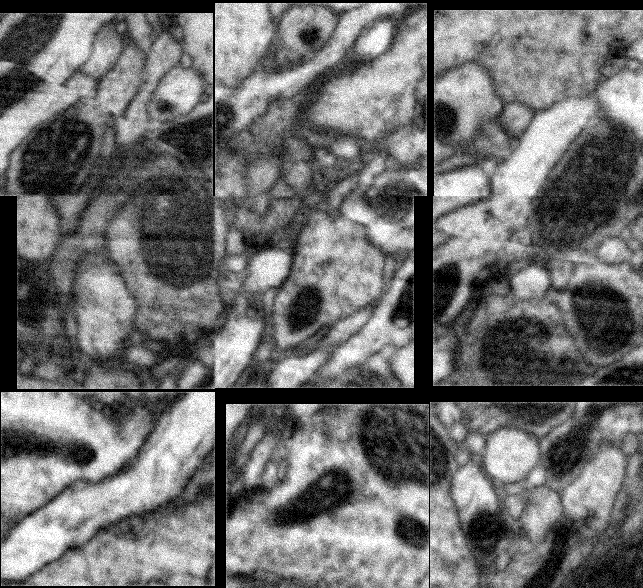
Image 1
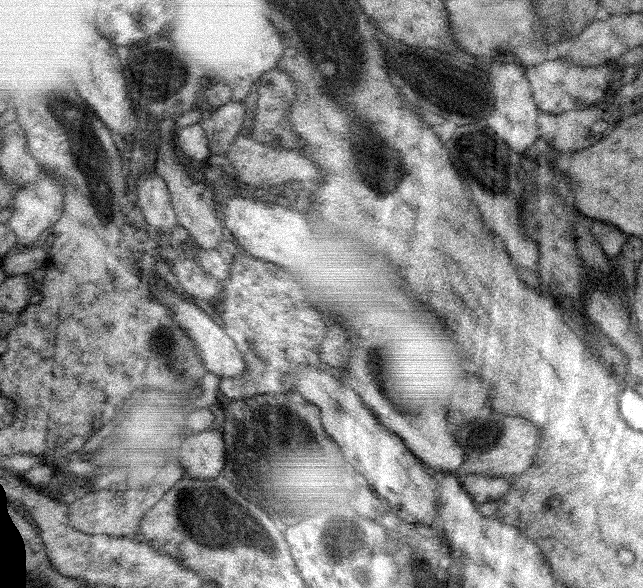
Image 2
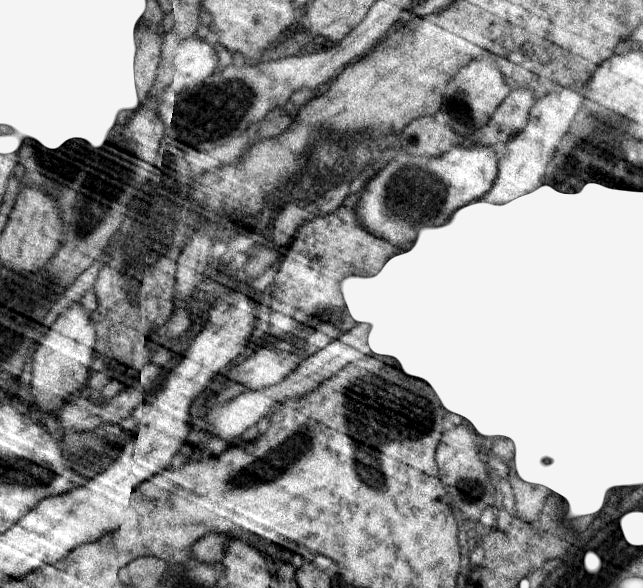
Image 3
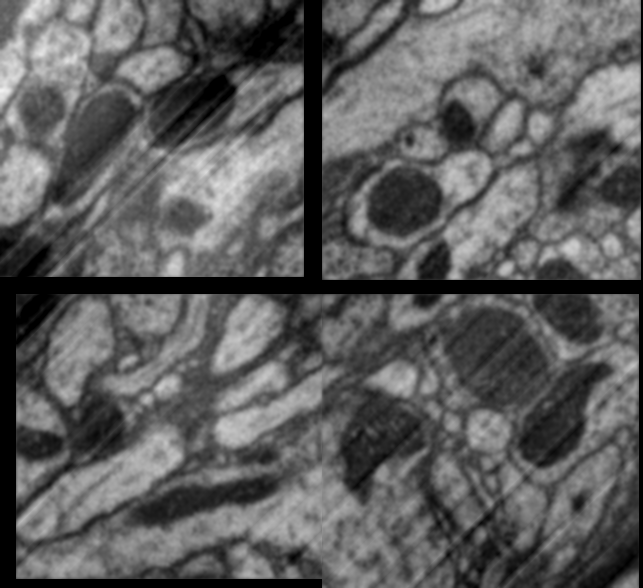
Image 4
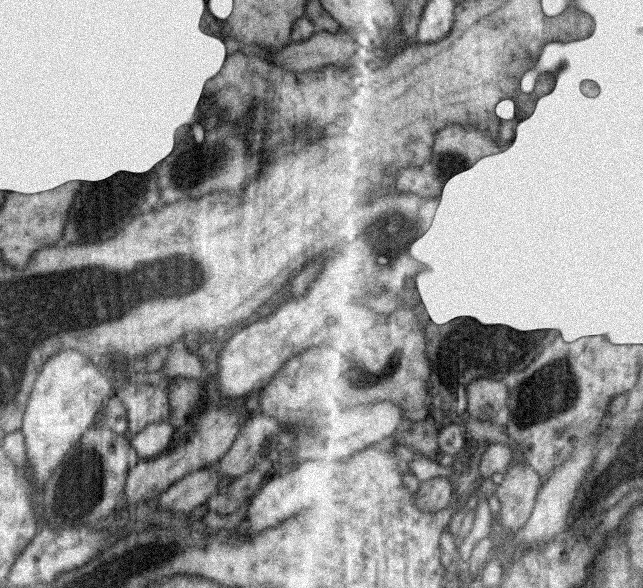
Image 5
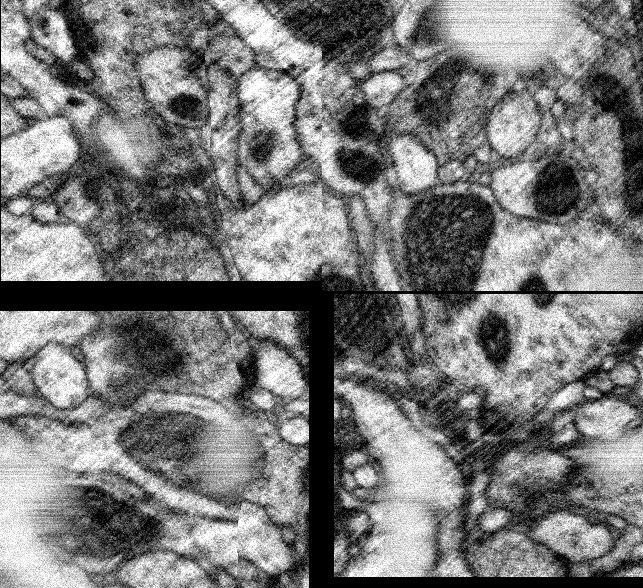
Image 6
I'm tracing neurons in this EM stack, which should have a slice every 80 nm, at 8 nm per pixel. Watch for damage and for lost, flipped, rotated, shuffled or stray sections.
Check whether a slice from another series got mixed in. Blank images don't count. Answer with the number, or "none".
none

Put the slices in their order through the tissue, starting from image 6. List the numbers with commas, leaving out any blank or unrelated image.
6, 1, 3, 4, 2, 5

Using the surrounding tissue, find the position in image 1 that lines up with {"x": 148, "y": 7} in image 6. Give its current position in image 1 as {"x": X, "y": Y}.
{"x": 537, "y": 47}

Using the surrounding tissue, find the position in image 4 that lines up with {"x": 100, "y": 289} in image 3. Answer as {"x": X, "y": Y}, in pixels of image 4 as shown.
{"x": 83, "y": 254}

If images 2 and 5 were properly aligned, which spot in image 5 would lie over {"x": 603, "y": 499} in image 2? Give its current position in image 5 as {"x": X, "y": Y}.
{"x": 532, "y": 11}

